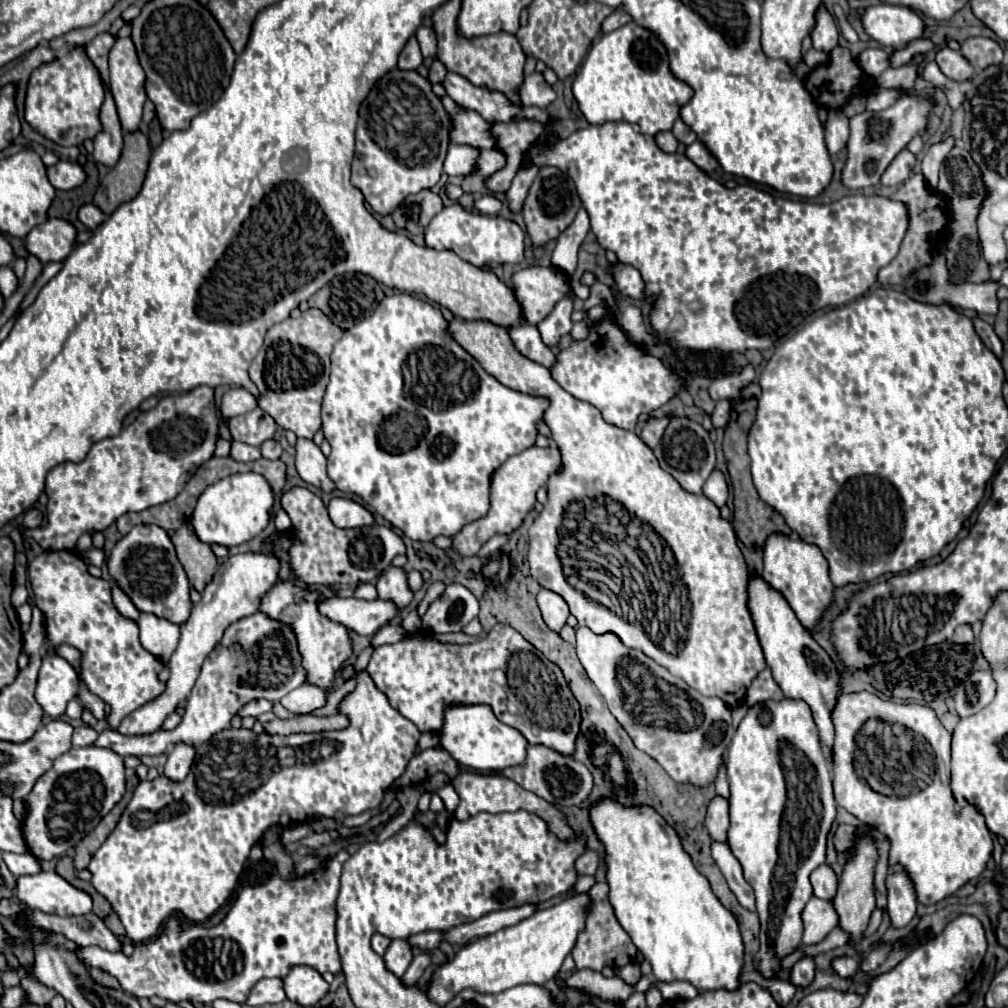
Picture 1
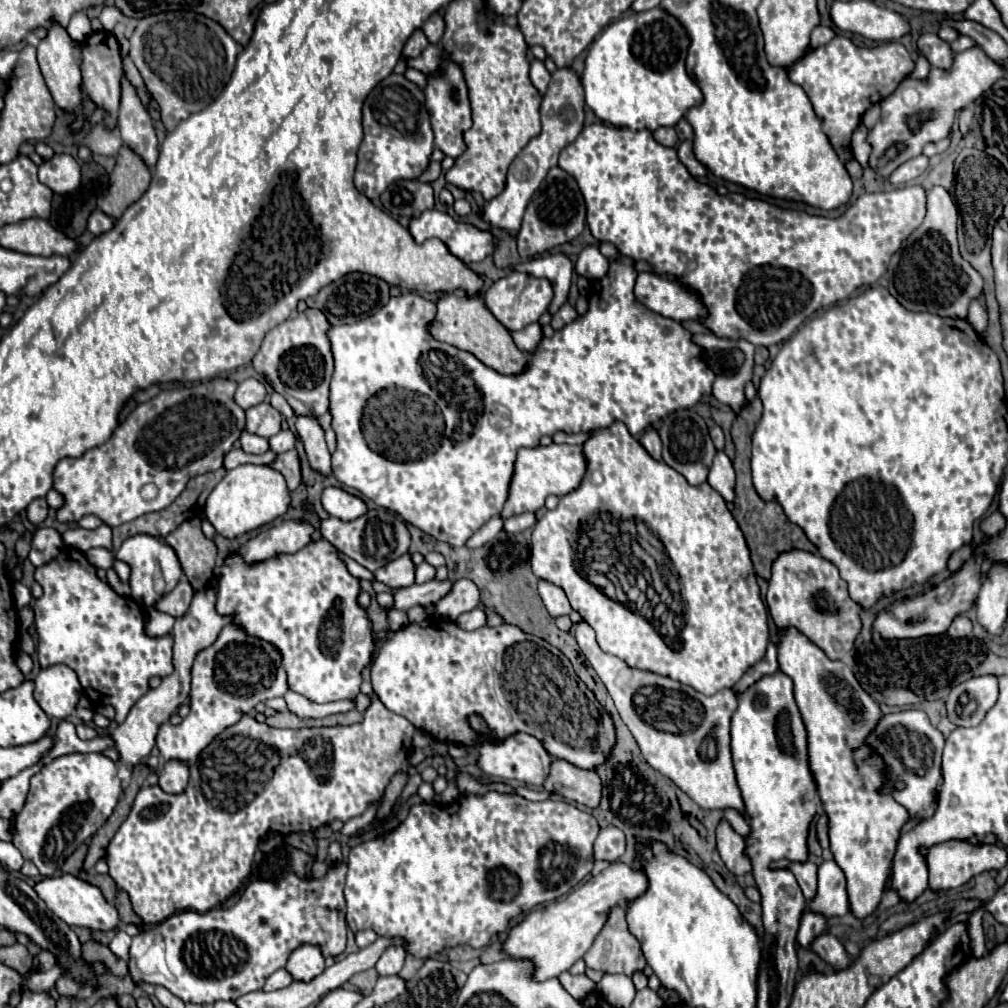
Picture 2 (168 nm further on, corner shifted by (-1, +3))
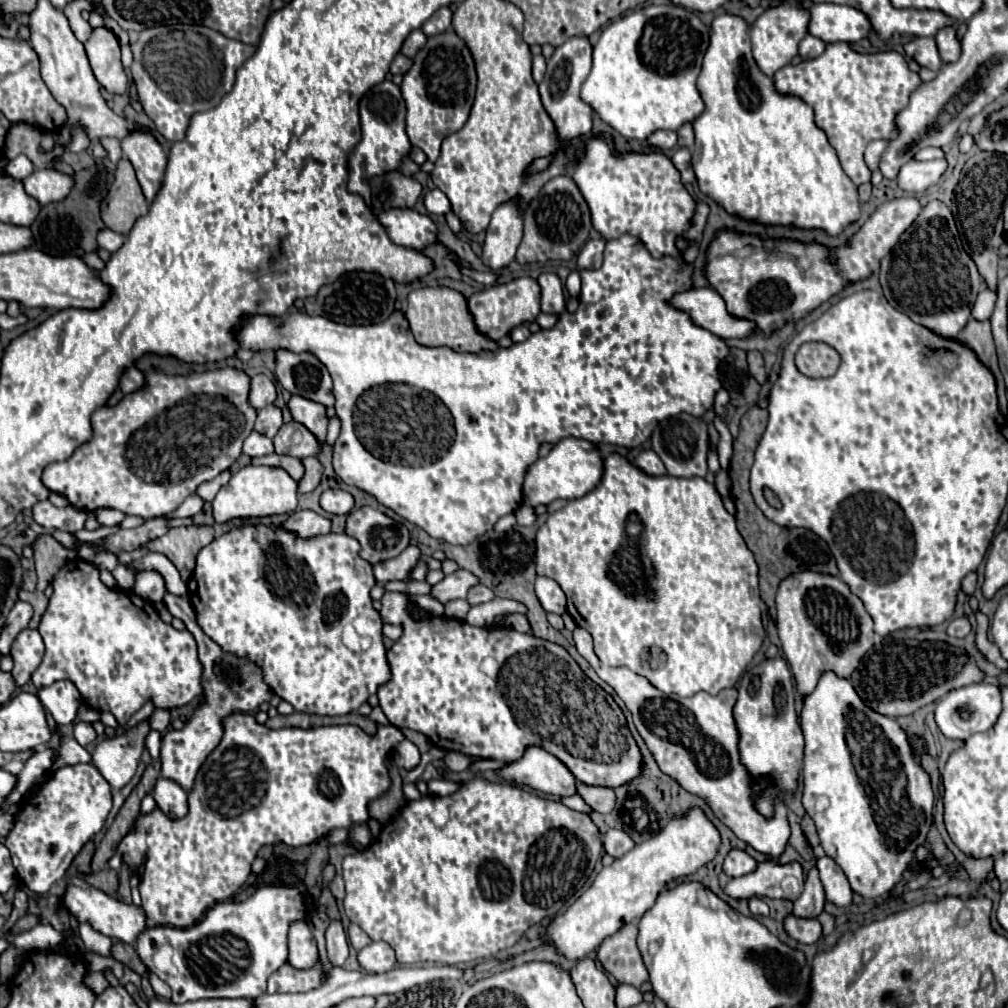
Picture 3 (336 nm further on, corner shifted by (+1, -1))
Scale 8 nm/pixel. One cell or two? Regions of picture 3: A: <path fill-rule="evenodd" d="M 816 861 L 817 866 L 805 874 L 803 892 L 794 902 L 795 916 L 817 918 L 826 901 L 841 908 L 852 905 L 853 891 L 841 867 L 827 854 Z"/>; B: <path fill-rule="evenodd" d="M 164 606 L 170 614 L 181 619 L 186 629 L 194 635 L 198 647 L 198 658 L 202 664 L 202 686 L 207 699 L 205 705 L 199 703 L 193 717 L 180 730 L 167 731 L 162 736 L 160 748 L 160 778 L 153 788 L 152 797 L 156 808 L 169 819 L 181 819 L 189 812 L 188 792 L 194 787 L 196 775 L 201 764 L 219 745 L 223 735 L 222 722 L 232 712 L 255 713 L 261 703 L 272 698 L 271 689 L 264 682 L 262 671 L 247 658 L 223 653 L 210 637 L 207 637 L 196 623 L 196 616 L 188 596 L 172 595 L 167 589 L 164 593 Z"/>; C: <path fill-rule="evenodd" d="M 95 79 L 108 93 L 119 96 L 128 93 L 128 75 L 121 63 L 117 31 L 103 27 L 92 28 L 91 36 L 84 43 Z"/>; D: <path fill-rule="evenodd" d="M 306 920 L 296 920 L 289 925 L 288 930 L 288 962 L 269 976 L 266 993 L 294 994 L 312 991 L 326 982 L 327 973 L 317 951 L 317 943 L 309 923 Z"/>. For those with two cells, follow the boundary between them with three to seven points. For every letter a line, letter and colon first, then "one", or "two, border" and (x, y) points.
A: two, border (816, 867), (822, 884), (826, 900)
B: two, border (160, 776), (162, 775), (165, 778), (174, 780), (187, 792)
C: one
D: two, border (318, 957), (315, 963), (308, 968), (296, 968), (287, 962)

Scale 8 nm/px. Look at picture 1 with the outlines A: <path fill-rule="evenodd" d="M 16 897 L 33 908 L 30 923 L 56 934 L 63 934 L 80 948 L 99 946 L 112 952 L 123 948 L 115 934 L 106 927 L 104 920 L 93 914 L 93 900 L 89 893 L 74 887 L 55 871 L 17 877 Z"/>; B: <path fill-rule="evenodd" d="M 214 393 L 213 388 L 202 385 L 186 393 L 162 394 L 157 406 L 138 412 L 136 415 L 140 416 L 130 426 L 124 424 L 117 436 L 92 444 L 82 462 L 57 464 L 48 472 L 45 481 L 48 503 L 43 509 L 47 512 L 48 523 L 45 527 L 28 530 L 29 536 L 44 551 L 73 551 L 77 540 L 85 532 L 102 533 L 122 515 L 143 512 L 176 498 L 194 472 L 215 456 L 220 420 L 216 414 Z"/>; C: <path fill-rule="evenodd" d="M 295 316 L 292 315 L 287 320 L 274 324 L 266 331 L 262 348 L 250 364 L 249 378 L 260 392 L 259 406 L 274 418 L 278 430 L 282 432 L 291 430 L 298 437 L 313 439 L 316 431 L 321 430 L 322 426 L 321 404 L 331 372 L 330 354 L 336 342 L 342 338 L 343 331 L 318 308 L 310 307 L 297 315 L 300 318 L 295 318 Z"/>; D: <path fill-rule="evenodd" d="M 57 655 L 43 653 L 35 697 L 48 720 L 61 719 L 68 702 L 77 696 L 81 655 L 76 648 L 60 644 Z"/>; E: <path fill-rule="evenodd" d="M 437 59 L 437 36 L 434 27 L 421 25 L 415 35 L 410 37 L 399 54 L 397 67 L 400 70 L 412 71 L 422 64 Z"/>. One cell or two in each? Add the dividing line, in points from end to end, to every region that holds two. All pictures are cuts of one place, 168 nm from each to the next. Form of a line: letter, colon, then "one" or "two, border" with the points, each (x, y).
A: two, border (33, 911), (45, 911), (60, 916), (92, 912)
B: one
C: one
D: two, border (57, 655), (61, 655), (79, 676)
E: two, border (415, 34), (420, 52), (426, 62)

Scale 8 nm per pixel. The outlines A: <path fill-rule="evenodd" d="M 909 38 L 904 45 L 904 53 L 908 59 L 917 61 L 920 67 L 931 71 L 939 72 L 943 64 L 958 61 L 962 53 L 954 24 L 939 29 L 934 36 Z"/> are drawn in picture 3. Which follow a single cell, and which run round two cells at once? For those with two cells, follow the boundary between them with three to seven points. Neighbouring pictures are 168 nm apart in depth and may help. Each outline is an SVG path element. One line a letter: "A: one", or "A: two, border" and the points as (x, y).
A: two, border (934, 36), (938, 55), (944, 63)

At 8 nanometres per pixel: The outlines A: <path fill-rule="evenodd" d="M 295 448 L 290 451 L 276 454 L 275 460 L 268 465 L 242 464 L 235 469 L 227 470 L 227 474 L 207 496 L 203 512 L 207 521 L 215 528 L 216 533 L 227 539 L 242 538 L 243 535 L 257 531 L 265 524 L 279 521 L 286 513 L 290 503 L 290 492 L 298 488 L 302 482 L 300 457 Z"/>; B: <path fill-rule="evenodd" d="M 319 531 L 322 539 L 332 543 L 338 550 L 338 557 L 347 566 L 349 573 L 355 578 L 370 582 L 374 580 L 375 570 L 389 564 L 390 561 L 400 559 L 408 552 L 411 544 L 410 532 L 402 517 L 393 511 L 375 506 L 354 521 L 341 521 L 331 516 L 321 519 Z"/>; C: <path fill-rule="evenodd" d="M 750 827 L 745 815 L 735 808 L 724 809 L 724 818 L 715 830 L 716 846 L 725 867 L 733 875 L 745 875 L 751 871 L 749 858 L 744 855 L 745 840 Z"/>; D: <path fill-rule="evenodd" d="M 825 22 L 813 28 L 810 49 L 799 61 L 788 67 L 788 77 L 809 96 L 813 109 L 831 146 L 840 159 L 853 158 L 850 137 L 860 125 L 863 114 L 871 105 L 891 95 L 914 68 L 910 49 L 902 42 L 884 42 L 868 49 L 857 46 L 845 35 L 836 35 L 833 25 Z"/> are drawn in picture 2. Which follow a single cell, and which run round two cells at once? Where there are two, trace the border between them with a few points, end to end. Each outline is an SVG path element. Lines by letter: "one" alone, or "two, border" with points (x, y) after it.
A: two, border (269, 465), (282, 476), (286, 487), (290, 491)
B: two, border (338, 552), (342, 551), (372, 573)
C: two, border (723, 818), (733, 828), (743, 838)
D: two, border (835, 33), (825, 44), (810, 48)

